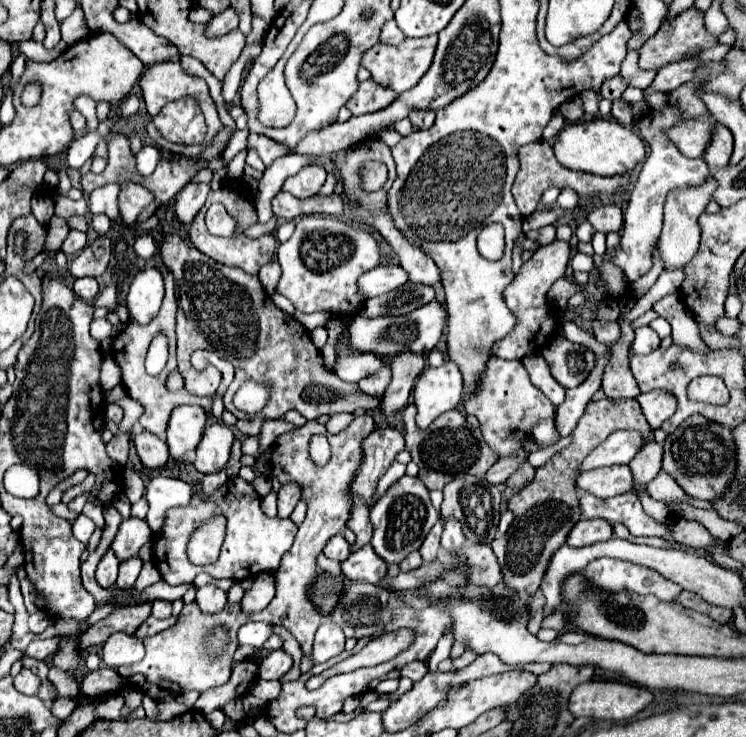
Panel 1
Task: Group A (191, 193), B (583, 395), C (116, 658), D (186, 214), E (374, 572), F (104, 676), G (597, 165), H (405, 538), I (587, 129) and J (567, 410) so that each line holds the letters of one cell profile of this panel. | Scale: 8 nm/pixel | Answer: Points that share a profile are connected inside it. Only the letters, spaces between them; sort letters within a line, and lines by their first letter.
A D
B J
C
E
F
G I
H

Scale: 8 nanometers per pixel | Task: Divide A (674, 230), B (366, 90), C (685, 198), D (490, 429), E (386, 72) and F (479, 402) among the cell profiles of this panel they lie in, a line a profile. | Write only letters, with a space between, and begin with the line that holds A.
A C
B
D F
E

